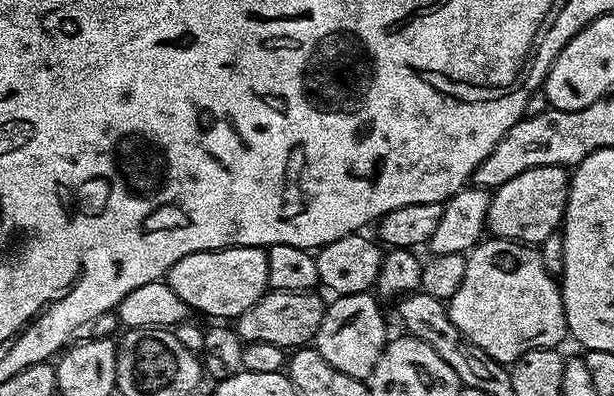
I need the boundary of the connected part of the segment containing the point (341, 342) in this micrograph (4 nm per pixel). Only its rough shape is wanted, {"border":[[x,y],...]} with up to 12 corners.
{"border":[[375,294],[337,295],[314,346],[346,377],[371,380],[390,338]]}

